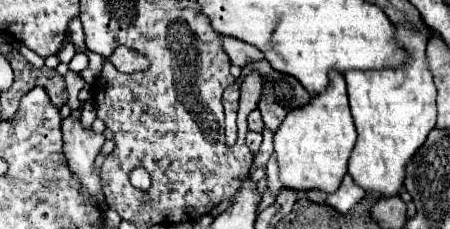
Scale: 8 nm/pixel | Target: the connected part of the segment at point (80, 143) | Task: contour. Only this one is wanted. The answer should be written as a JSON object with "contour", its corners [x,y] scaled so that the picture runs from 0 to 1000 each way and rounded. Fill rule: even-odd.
{"contour":[[[149,507],[140,524],[140,620],[140,655],[162,760],[180,786],[184,830],[193,830],[202,856],[202,882],[220,891],[216,838],[224,830],[224,777],[211,751],[207,707],[233,620],[233,594],[207,576],[202,559],[184,559],[176,515]]]}

